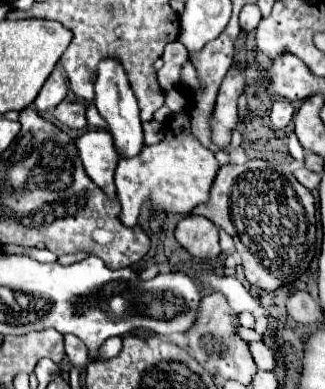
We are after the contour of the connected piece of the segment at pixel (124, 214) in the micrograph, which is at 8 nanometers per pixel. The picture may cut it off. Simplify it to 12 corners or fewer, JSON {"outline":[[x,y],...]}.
{"outline":[[191,135],[119,161],[119,221],[145,199],[167,213],[207,201],[219,163]]}

